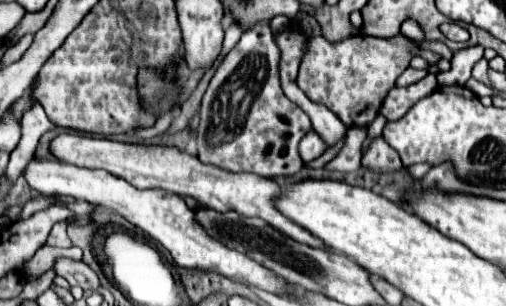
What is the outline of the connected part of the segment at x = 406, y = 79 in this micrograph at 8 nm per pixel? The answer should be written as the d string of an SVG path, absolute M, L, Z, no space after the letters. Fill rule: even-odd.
M408 67L400 77L398 77L398 81L396 81L396 85L398 87L406 87L406 85L412 85L412 83L416 83L416 81L420 81L420 79L424 79L428 75L428 71L418 71L418 69L412 69L412 67Z

